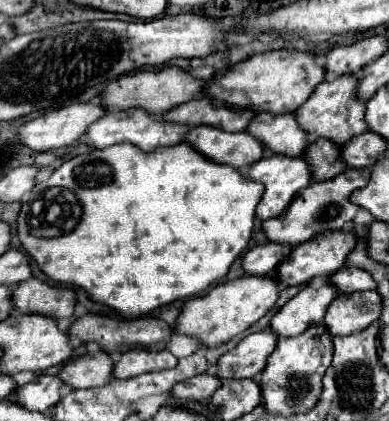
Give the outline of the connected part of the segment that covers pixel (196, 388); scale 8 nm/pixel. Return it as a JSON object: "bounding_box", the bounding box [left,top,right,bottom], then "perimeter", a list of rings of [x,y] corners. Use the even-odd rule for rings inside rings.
{"bounding_box":[171,374,221,400],"perimeter":[[[197,374],[193,378],[187,378],[171,390],[173,396],[185,398],[185,400],[209,400],[213,392],[221,386],[221,378],[213,374]]]}

